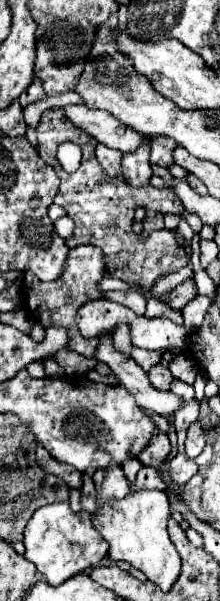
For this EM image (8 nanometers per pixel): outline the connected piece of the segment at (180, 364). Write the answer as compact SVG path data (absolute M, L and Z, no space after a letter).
M184 356L174 358L174 362L168 364L168 370L172 372L172 376L174 376L176 380L182 380L182 382L186 382L186 384L194 384L196 366L194 366L194 362L190 362L188 358L184 358Z

